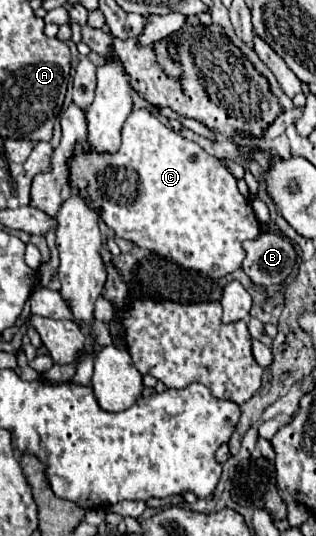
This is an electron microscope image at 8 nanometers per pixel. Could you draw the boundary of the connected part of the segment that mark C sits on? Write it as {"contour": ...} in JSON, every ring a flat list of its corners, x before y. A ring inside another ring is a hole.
{"contour":[[135,109,135,111,127,117,125,129,123,129,123,143,121,143,121,147,119,147,117,153,97,153,97,151,91,147,91,143,89,143,87,139,81,139,81,141,75,145,75,151,73,151,71,159,67,161,67,167,69,167,69,185,79,191,81,199,87,201,87,205,89,205,93,211,99,211,99,217,105,221,105,225,107,225,109,229,115,231,117,237,127,239,127,241,135,243,137,247,155,251,155,253,159,253,159,255,163,255,163,257,167,257,167,259,173,259,175,263,179,263,179,265,183,265,183,267,187,267,187,269,195,269,195,271,199,271,199,273,205,273,205,275,211,277,211,279,221,279,221,277,225,277,225,275,237,271,237,269,241,267,243,259,245,259,245,251,243,251,241,243,243,243,245,239,255,239,255,237,261,233,261,223,257,221,255,211,253,211,249,199,239,193,239,189,237,189,237,179,221,165,221,161,219,161,217,157,209,155,209,153,207,153,201,145,197,145,195,141,189,141,189,139,185,139,183,135,175,133,171,127,165,127,149,109]]}

